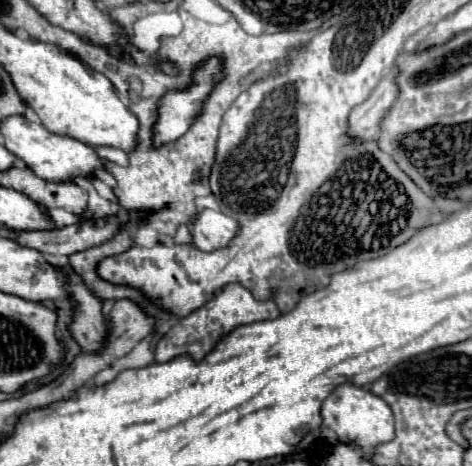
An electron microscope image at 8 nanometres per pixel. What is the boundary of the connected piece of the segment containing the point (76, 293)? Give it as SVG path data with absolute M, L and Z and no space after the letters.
M55 265L59 271L67 271L67 293L71 295L71 303L75 305L73 321L69 325L71 337L79 343L85 351L101 349L107 327L105 315L101 315L101 301L89 293L89 289L69 271L65 265Z

